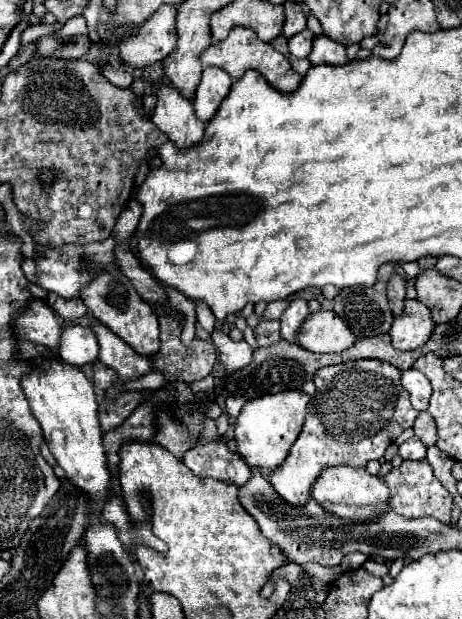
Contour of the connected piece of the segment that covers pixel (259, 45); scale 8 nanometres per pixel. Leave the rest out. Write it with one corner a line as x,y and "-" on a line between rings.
242,26
232,28
232,32
230,32
230,36
226,40
216,42
208,50
204,50
200,54
200,62
204,66
224,68
234,80
238,80
240,76
244,76
246,70
258,70
268,80
268,84
272,88
276,88
278,92
294,92
300,86
300,82
302,82
302,76
290,66
290,62
288,62
286,56
282,56
278,50
274,50
272,44
258,40
258,36
256,36
254,30
242,28

